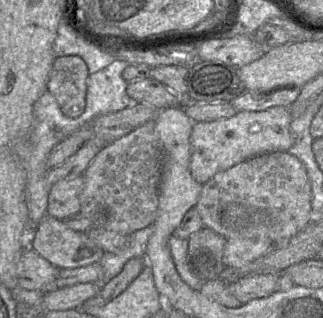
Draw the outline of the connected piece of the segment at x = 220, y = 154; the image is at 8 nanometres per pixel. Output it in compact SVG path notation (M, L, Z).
M285 106L263 111L240 111L228 119L194 122L190 137L192 148L190 171L200 184L219 171L226 170L250 157L276 151L288 151L294 143L291 131L292 114Z

